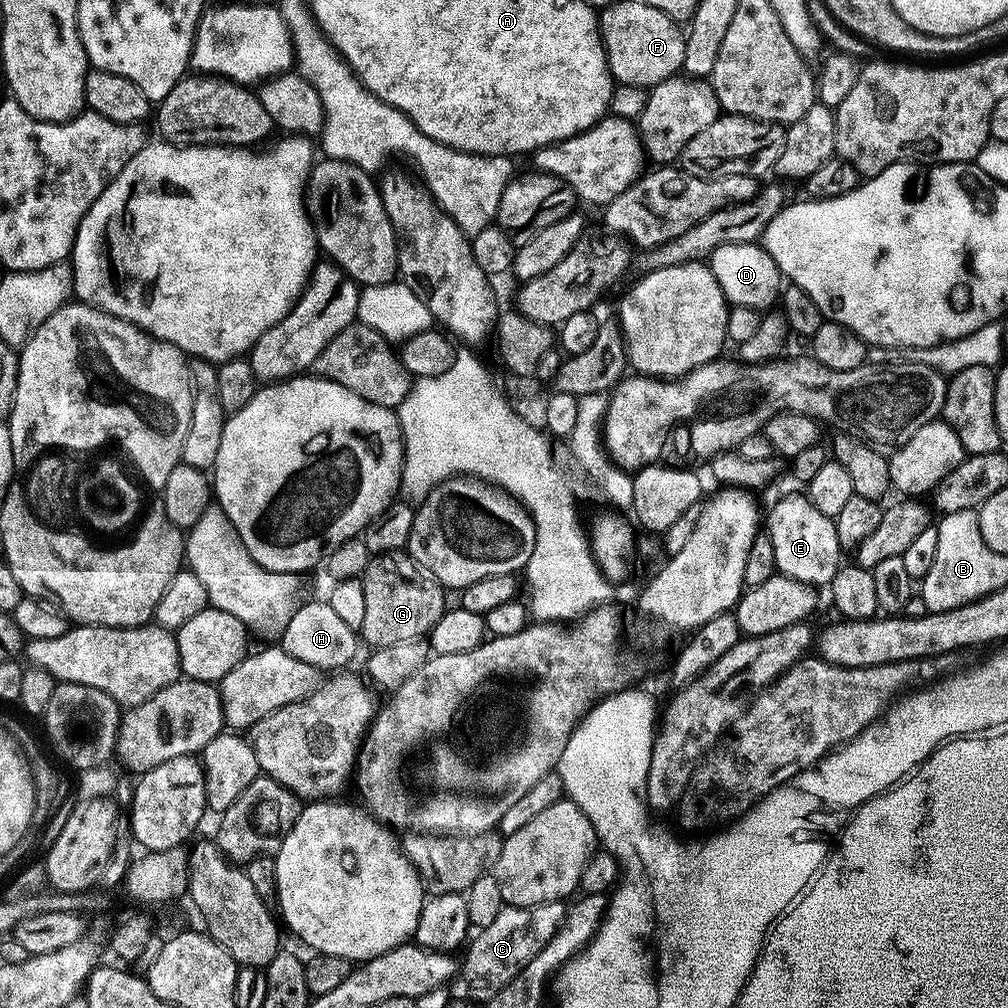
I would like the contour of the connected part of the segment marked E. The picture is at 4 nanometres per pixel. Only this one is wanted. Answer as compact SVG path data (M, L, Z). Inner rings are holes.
M807 495L784 496L769 510L768 516L766 512L766 535L770 538L770 542L774 542L774 562L779 575L788 576L791 580L797 580L803 584L828 586L842 567L842 560L840 560L842 549L836 533L836 521L833 517L822 514L808 501Z

